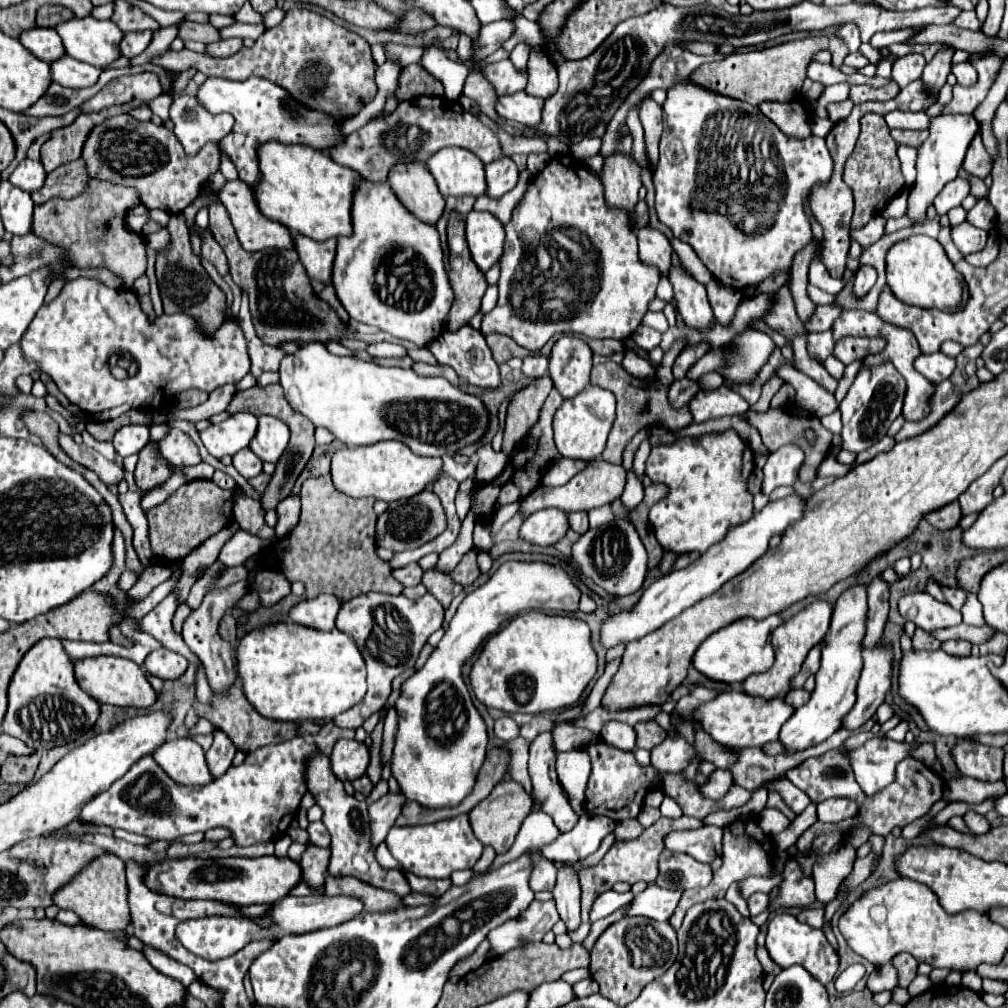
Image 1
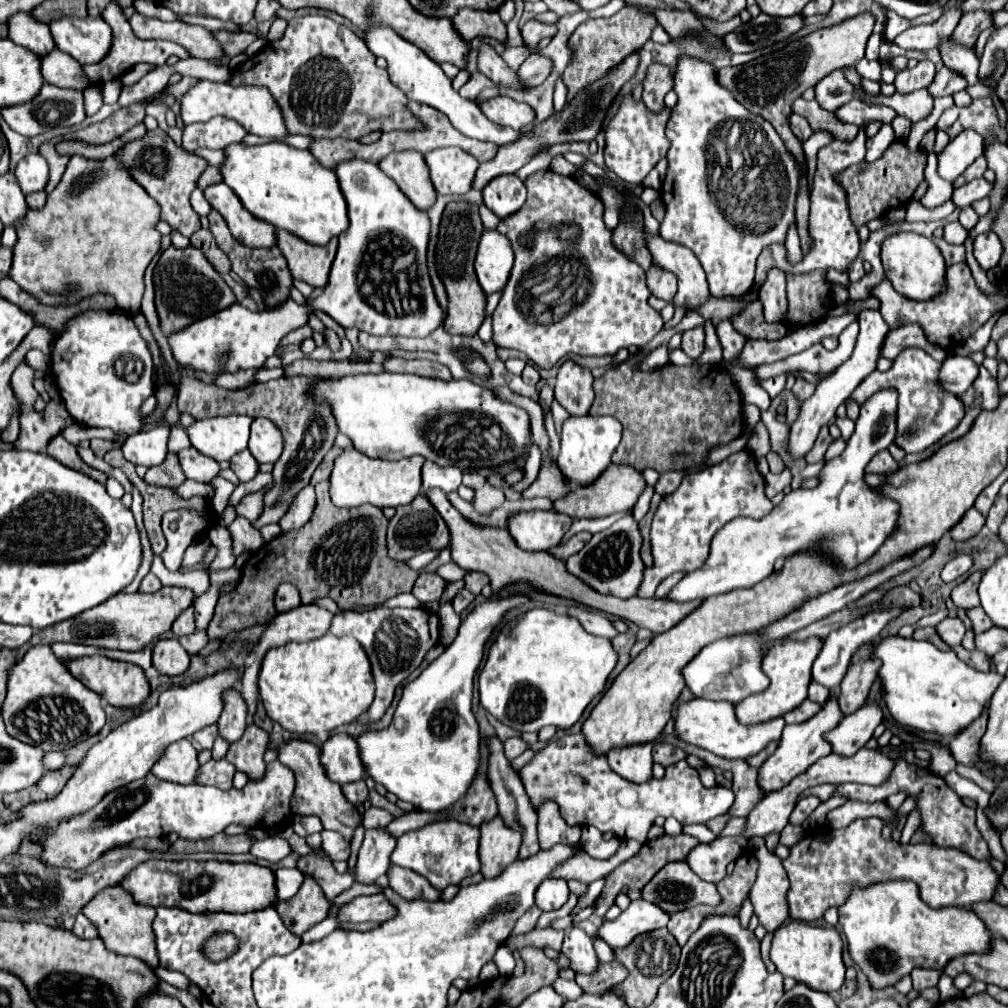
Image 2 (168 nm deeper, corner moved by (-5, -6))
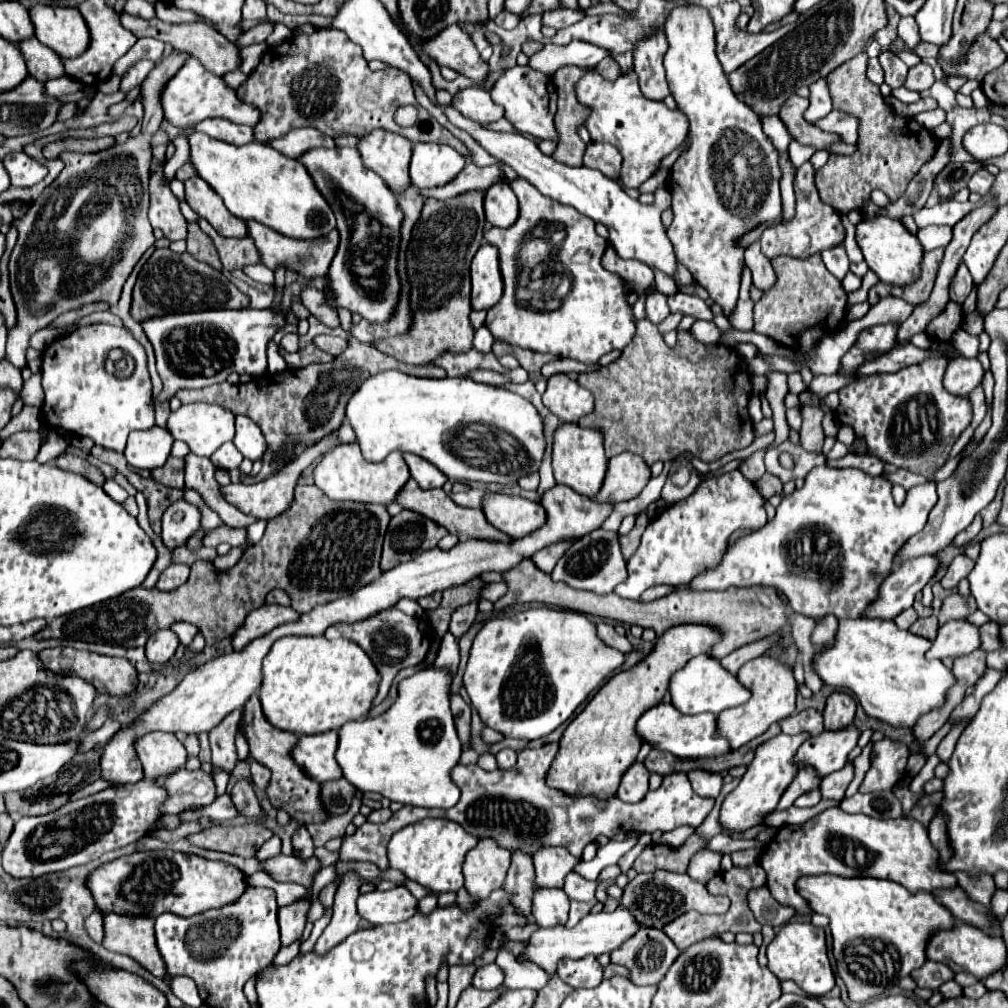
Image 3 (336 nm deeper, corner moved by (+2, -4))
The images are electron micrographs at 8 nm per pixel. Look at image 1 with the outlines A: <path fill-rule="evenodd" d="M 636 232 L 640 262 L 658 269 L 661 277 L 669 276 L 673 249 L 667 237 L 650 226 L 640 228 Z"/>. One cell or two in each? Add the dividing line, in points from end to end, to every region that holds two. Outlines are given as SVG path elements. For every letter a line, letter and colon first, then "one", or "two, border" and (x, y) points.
A: one

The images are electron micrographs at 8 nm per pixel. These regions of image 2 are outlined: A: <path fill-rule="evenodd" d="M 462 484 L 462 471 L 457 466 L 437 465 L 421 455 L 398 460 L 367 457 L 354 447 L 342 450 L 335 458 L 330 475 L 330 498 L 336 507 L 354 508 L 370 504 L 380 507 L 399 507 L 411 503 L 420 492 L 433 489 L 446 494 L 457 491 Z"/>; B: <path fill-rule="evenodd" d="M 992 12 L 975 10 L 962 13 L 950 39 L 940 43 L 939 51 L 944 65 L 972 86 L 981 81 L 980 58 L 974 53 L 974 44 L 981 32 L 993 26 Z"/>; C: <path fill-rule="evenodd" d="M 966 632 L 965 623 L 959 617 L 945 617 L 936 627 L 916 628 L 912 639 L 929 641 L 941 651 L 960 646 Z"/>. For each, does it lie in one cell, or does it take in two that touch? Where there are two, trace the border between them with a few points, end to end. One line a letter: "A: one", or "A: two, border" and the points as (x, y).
A: two, border (426, 460), (421, 467), (422, 491)
B: two, border (950, 39), (959, 45), (973, 50)
C: two, border (935, 627), (938, 636), (951, 648)

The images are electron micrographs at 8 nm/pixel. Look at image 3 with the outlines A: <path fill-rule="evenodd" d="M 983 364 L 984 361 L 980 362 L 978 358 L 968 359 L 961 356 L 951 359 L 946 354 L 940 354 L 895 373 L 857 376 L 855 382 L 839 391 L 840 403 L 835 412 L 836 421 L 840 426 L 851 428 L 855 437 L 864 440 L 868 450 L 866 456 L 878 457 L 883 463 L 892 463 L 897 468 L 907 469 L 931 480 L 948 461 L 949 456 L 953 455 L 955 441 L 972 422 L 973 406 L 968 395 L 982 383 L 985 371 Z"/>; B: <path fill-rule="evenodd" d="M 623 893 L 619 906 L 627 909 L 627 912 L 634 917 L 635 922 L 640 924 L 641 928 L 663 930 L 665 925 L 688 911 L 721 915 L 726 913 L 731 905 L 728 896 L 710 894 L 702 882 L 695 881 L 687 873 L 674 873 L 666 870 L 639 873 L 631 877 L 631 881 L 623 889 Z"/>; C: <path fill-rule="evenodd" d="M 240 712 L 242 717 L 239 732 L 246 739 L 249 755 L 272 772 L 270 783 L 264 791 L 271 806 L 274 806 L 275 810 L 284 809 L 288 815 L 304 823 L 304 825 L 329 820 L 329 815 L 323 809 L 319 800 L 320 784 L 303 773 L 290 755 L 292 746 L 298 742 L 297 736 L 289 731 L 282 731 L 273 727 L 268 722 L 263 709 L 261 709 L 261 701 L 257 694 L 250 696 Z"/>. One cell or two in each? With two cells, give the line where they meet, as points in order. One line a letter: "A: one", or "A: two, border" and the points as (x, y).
A: two, border (949, 358), (942, 383), (953, 394), (967, 396)
B: one
C: one

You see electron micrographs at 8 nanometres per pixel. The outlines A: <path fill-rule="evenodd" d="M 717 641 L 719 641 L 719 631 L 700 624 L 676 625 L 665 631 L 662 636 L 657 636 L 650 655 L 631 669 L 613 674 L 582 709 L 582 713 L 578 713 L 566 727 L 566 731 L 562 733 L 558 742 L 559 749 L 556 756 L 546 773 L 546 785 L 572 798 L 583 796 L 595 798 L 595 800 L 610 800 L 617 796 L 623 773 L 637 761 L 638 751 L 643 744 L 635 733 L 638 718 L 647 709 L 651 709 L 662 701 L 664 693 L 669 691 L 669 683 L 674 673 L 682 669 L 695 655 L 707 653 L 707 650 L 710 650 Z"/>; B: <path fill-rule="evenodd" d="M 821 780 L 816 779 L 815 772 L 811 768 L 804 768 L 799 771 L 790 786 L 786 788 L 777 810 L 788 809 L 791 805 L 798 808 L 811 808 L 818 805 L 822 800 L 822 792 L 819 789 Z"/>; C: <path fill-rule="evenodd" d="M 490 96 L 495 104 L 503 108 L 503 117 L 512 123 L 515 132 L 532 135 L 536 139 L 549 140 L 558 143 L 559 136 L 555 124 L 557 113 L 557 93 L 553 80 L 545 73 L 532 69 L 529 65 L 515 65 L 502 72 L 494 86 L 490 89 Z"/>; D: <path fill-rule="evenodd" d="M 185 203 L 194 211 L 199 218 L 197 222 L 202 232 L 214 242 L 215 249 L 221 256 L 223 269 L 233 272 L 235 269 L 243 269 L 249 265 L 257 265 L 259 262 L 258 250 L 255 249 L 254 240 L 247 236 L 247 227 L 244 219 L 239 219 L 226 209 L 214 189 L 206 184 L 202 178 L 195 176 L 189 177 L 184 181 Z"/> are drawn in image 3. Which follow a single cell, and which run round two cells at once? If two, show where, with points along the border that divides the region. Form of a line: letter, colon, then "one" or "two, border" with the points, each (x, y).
A: one
B: two, border (818, 788), (812, 788), (803, 792), (793, 801), (793, 804)
C: one
D: two, border (199, 218), (201, 217), (206, 220), (223, 236), (246, 236)

